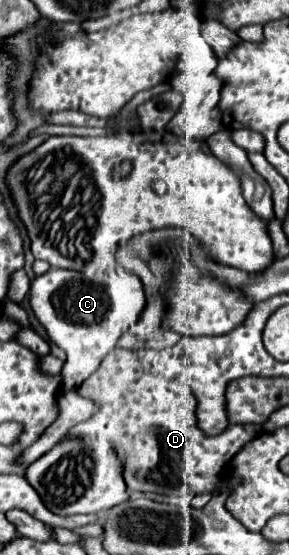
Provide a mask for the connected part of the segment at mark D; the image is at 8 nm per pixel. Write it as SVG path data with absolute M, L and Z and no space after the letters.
M115 348L113 352L109 352L101 362L101 366L79 386L81 396L91 398L99 404L99 412L87 422L81 422L75 428L71 428L69 434L71 436L101 434L111 444L115 444L117 452L125 462L125 482L131 492L155 492L165 496L195 496L203 492L213 492L229 460L261 432L261 426L237 424L237 426L229 426L225 432L217 436L203 434L201 428L197 426L197 414L195 414L197 398L193 396L193 390L185 384L153 374L151 370L153 356L155 350Z

